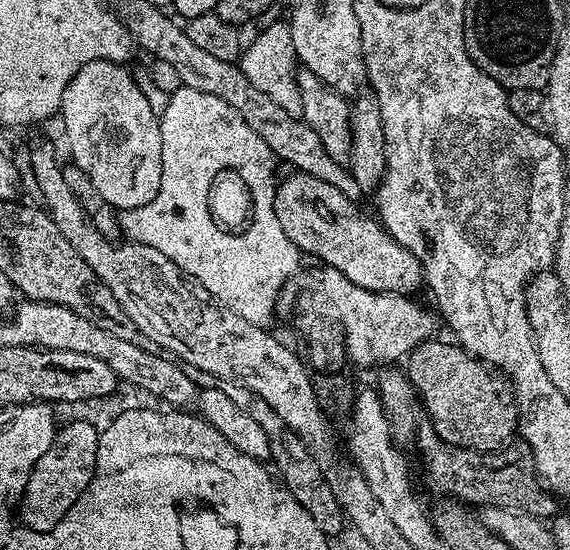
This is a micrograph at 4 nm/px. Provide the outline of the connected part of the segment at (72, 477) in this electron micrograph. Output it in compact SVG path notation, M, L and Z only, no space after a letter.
M64 422L55 431L55 439L49 444L49 452L37 460L33 472L29 476L29 484L25 484L23 497L19 499L17 514L23 517L22 525L28 530L49 532L73 508L73 504L85 492L89 480L95 475L97 464L97 444L99 443L99 430L93 424L84 422Z

